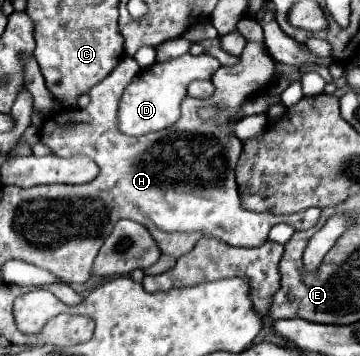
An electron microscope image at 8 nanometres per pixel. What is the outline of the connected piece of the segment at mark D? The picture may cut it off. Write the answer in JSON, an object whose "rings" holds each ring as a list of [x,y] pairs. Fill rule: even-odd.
{"rings":[[[182,55],[178,59],[166,63],[154,63],[148,69],[142,69],[140,75],[134,77],[130,87],[126,87],[120,101],[120,131],[126,135],[146,135],[154,131],[162,131],[174,125],[180,119],[180,103],[186,97],[186,85],[194,79],[210,79],[214,71],[218,71],[218,59],[210,55]]]}

